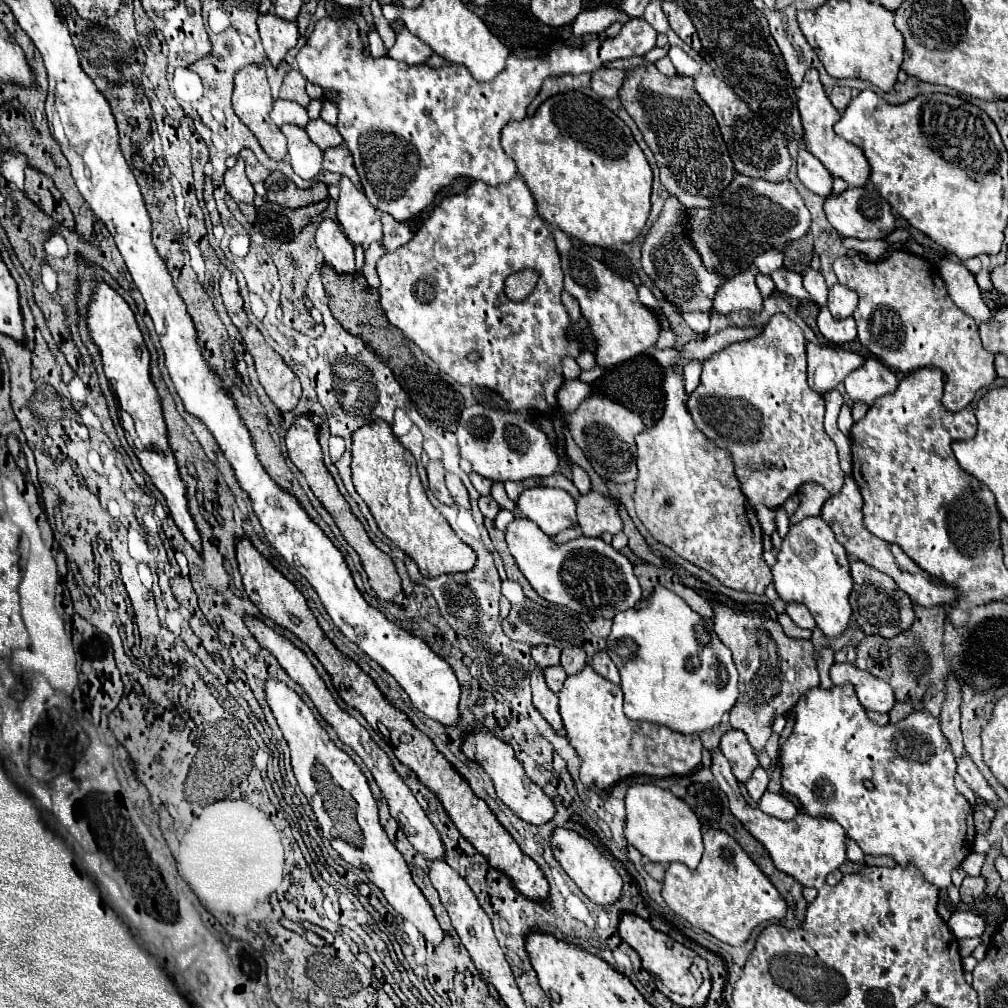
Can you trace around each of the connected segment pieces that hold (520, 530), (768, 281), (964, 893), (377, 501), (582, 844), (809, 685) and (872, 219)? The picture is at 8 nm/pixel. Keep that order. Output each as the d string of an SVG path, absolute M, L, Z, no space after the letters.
M516 518L506 528L506 542L520 572L548 602L566 606L572 600L574 612L582 612L592 618L614 618L618 612L636 606L642 596L640 584L632 572L632 562L600 538L580 536L566 544L556 544L550 536L540 532L532 520Z
M756 274L755 281L763 299L768 298L776 289L770 276Z
M966 876L962 886L960 886L960 902L972 904L984 892L984 886L986 886L986 882L984 882L982 876L976 876L976 878L974 876Z
M376 420L358 428L352 440L352 480L382 534L404 550L428 578L470 570L476 564L474 550L456 538L450 524L426 498L416 472L416 460L398 442L392 426L384 420Z
M554 828L552 838L550 838L550 848L554 858L558 860L558 864L562 866L562 870L574 880L574 884L596 904L612 904L614 900L620 898L622 892L622 878L616 872L616 868L606 860L606 856L602 856L596 846L586 840L584 836L580 836L574 830L566 830L566 828Z
M722 602L712 606L714 610L714 632L724 646L730 648L734 664L738 668L740 696L730 710L730 724L742 730L750 746L758 752L764 748L772 734L772 724L778 716L788 714L800 696L820 684L818 666L814 660L814 644L810 640L792 640L784 634L778 620L772 620L758 612L738 612Z
M848 188L838 196L834 194L834 196L826 198L824 214L840 236L850 236L850 238L858 238L858 240L880 240L896 230L896 226L894 226L896 220L892 216L890 204L872 188L870 190Z

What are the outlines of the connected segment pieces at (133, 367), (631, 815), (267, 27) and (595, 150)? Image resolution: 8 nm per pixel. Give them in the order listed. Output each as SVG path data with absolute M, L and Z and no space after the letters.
M100 282L96 286L96 292L94 292L90 308L88 308L86 324L90 328L90 334L96 342L96 346L102 352L104 372L106 372L106 378L110 380L110 386L114 388L120 410L128 412L134 418L136 436L132 438L126 432L126 438L128 438L134 454L138 456L140 466L150 476L152 484L164 494L166 504L170 508L170 514L172 514L176 526L180 528L180 532L184 534L184 538L202 554L202 536L200 536L200 530L192 518L192 512L188 506L186 484L180 476L178 462L176 462L174 452L168 444L168 428L164 422L160 394L158 394L158 390L152 382L152 376L150 376L150 352L142 340L134 312L130 310L130 306L126 304L126 300L122 296L118 296L110 286Z
M632 784L626 792L626 838L628 842L652 862L670 864L682 862L696 868L702 858L702 832L700 820L672 792L652 784Z
M262 14L258 18L258 32L272 66L278 66L298 42L296 22L276 18L274 14Z
M582 92L556 94L548 98L532 118L510 122L502 130L502 148L516 162L518 174L530 188L540 216L550 226L560 228L584 244L602 248L632 242L642 232L650 216L652 168L630 128L602 102L596 102Z

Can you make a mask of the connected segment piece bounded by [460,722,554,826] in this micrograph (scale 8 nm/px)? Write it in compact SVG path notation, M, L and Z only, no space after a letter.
M474 722L470 726L470 730L462 736L462 742L460 742L460 752L470 760L470 762L476 762L480 764L480 768L492 778L492 784L494 784L494 790L496 790L496 796L522 820L534 824L534 826L540 826L544 822L548 822L552 816L554 816L554 804L552 800L540 790L540 786L536 786L526 774L524 774L524 768L522 764L516 760L514 756L514 750L510 744L504 744L502 740L498 740L492 732L488 732L488 728L480 722Z

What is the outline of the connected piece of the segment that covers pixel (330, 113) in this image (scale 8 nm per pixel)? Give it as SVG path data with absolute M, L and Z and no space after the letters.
M324 100L324 106L322 106L322 112L320 112L320 118L324 120L324 122L328 122L328 124L336 124L336 106L334 106L334 102L330 102L330 100Z

